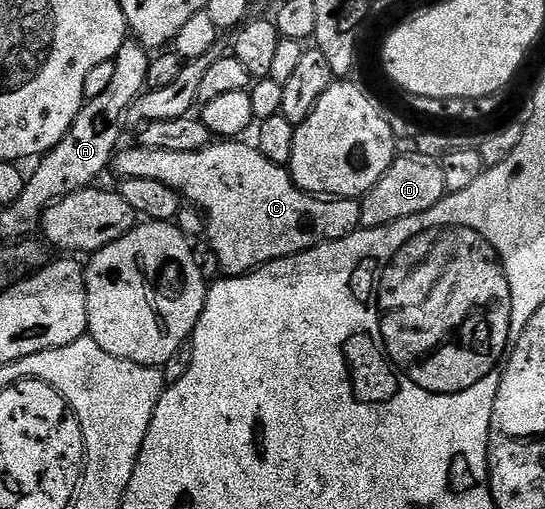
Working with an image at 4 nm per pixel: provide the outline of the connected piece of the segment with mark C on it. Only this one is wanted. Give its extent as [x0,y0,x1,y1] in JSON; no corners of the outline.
[113,142,361,277]

